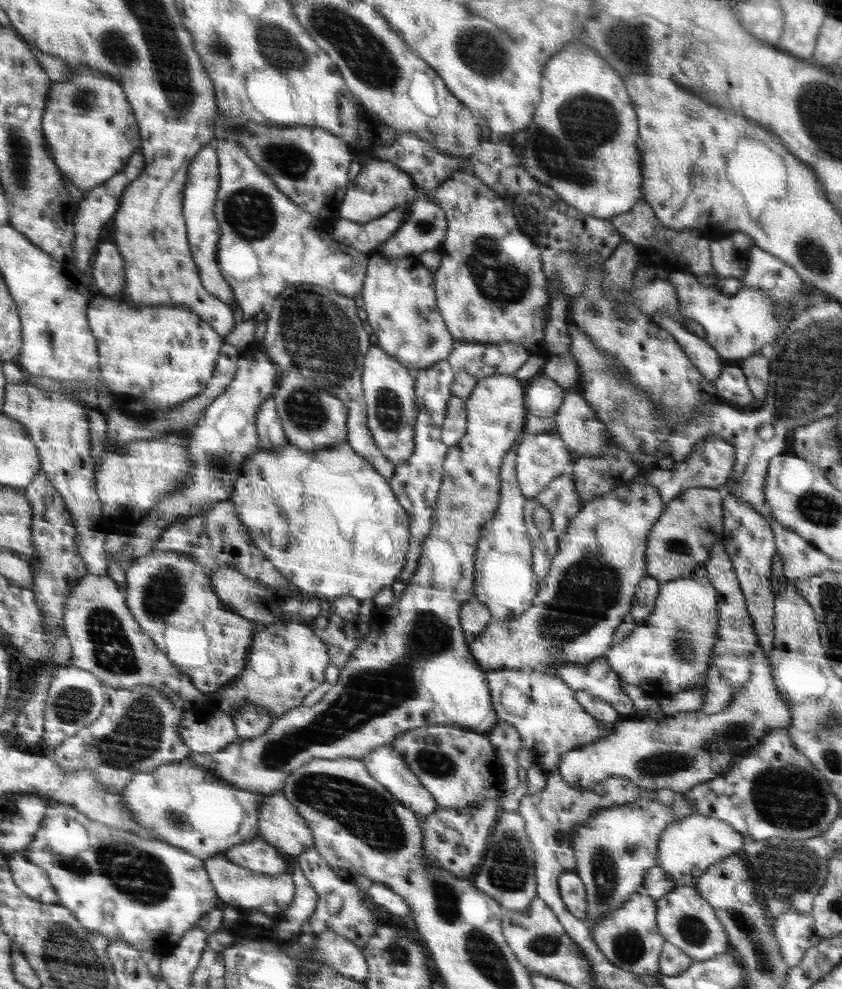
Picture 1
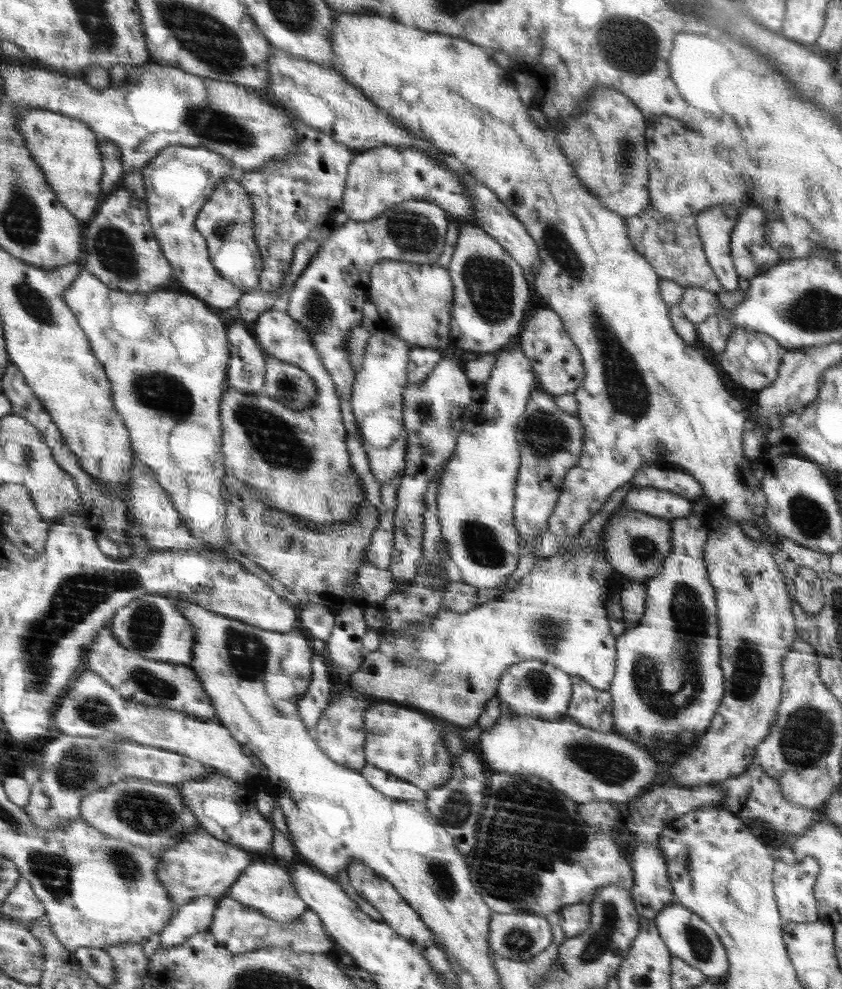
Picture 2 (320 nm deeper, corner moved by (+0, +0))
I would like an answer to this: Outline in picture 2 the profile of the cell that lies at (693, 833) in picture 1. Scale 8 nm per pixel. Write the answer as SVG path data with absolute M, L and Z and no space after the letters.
M639 842L632 854L632 869L635 873L635 884L630 889L634 896L635 909L639 913L639 918L652 920L656 915L668 905L674 902L672 885L669 883L668 867L664 861L664 853L657 845L657 842Z

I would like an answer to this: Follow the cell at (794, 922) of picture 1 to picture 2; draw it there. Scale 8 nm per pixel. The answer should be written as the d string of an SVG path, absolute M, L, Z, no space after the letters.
M811 857L796 866L776 862L775 893L784 922L818 921L815 882L819 870Z

